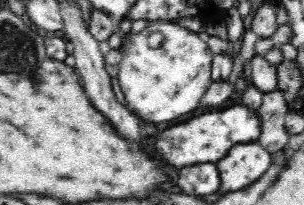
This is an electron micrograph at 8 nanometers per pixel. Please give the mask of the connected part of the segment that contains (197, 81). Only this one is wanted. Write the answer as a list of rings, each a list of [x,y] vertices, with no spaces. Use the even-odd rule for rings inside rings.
[[[170,21],[149,22],[146,28],[132,35],[130,44],[122,50],[117,78],[126,104],[146,122],[172,122],[176,118],[190,114],[192,110],[198,108],[202,95],[212,84],[210,66],[212,66],[213,56],[212,49],[200,34]],[[153,32],[162,32],[163,40],[160,48],[150,48],[148,45],[148,38]]]

